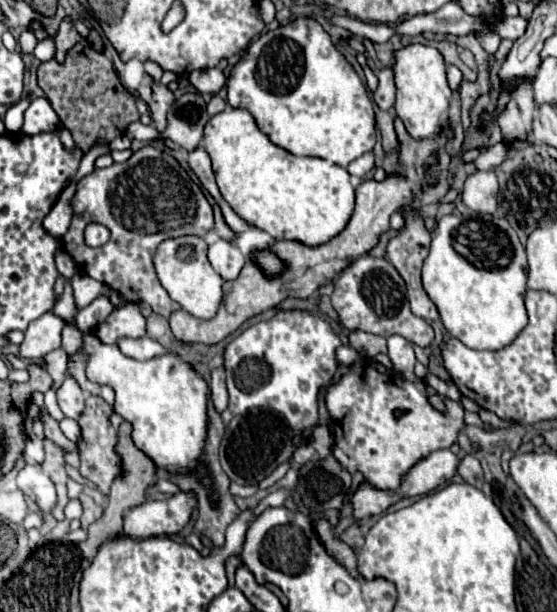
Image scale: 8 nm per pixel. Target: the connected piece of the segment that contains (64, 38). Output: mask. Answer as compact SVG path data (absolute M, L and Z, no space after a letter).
M66 16L58 28L58 34L56 34L56 60L62 62L62 56L80 40L80 34L76 32L74 28L74 18Z

